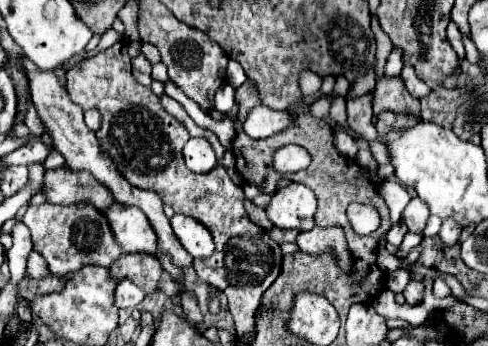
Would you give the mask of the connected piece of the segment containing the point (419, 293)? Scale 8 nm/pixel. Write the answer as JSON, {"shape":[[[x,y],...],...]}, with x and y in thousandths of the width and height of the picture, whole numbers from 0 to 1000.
{"shape":[[[844,809],[836,818],[826,853],[830,870],[840,882],[855,882],[863,873],[869,844],[869,824],[865,812]]]}

